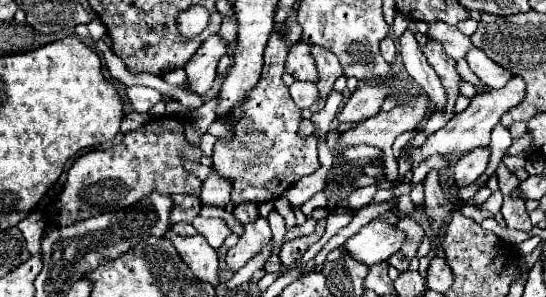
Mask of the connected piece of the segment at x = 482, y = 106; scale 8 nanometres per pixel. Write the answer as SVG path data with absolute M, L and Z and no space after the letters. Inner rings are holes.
M514 76L512 82L508 82L508 86L500 88L500 90L490 90L486 94L478 94L470 106L460 112L460 114L454 114L452 120L440 128L438 132L430 134L426 144L420 146L420 148L410 148L406 146L402 152L412 152L412 166L416 168L420 162L424 162L426 158L430 158L432 154L452 154L452 152L470 152L478 146L488 146L490 144L490 132L492 128L498 124L500 116L504 112L508 112L512 106L518 106L526 96L526 84L520 76Z

